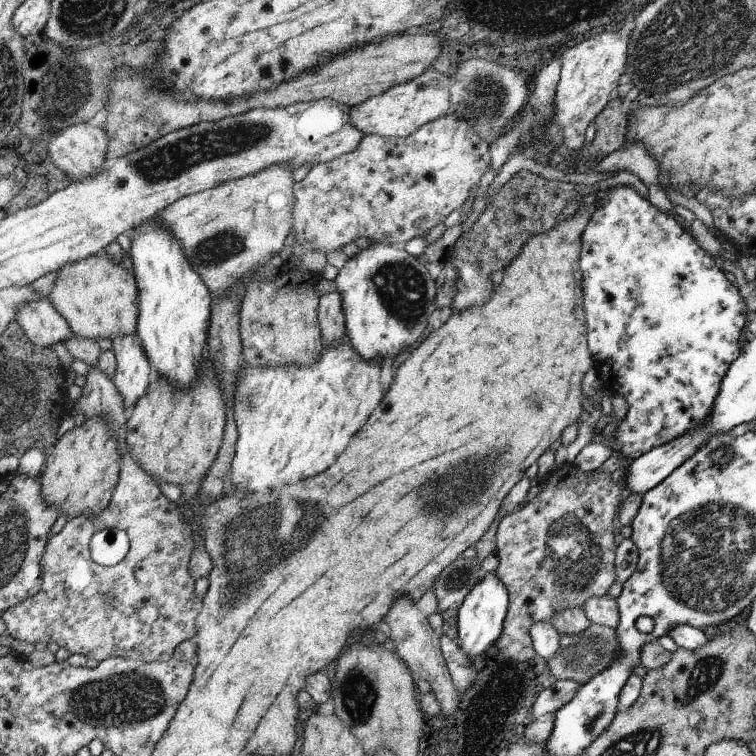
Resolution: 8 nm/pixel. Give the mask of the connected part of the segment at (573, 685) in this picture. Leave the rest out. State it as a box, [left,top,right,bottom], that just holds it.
[531,680,581,719]

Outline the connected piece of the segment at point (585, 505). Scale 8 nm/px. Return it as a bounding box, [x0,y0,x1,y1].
[492,464,625,662]

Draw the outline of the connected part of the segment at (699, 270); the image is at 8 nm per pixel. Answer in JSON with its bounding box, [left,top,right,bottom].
[580,186,749,460]

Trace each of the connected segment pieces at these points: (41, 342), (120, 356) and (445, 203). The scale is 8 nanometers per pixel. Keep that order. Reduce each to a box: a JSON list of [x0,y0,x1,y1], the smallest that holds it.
[[15,297,74,347],[112,334,153,407],[292,114,491,254]]

